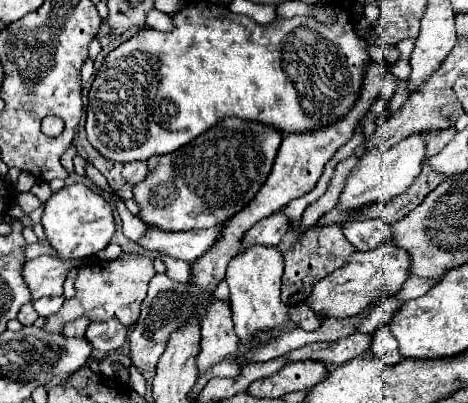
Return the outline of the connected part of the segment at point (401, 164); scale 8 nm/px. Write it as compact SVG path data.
M414 132L414 134L406 136L402 142L398 142L394 148L380 150L376 146L376 148L370 148L368 152L364 152L364 156L360 156L360 162L354 166L352 174L348 176L346 188L342 190L336 206L340 206L342 210L354 210L354 208L378 202L378 200L386 202L386 200L392 200L394 196L402 194L422 170L422 158L426 154L424 136L426 136L426 132Z

